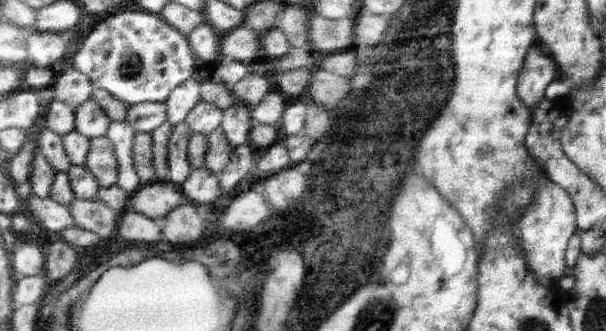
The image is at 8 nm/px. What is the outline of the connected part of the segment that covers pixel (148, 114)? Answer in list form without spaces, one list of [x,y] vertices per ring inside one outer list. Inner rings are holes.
[[[137,103],[128,105],[127,121],[136,131],[150,133],[167,121],[165,103]]]

